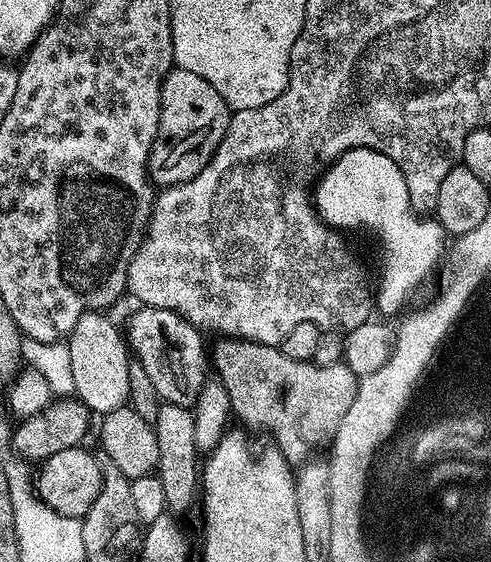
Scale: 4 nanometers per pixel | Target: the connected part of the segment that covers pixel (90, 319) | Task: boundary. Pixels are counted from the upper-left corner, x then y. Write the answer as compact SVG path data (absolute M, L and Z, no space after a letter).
M103 311L84 312L77 319L66 343L77 399L84 401L96 414L123 407L130 388L130 352L121 329L117 329Z

